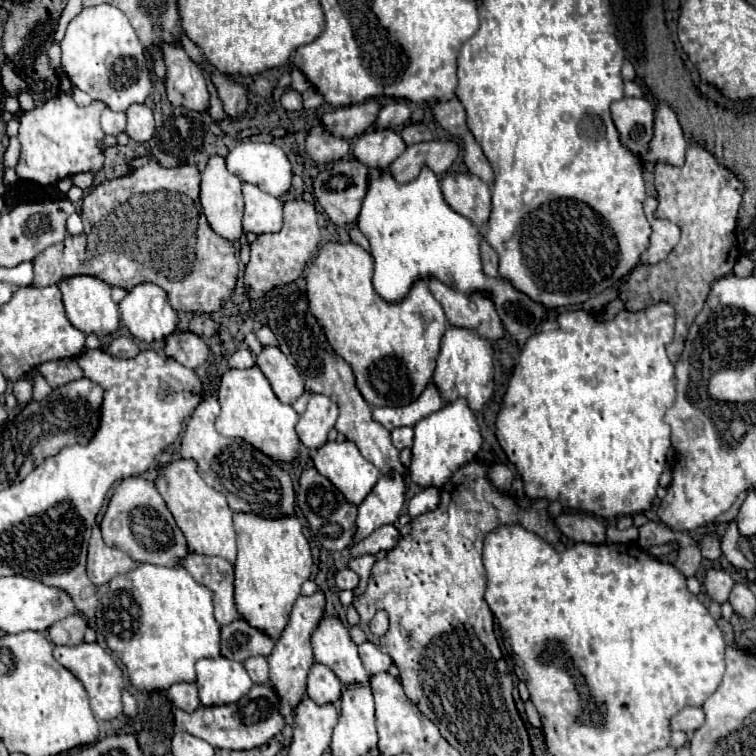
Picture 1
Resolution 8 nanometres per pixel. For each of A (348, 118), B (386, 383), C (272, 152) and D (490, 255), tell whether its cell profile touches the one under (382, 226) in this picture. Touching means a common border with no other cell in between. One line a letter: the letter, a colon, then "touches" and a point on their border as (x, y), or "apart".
A: apart
B: touches (378, 293)
C: apart
D: touches (482, 262)

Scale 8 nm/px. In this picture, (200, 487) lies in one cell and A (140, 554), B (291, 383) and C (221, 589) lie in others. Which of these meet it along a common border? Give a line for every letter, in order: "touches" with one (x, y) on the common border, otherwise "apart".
A: touches (171, 513)
B: apart
C: touches (213, 555)

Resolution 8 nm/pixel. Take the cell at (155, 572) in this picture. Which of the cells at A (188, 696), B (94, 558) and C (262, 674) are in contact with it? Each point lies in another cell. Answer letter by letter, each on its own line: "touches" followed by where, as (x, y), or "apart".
A: touches (178, 682)
B: touches (117, 575)
C: apart

